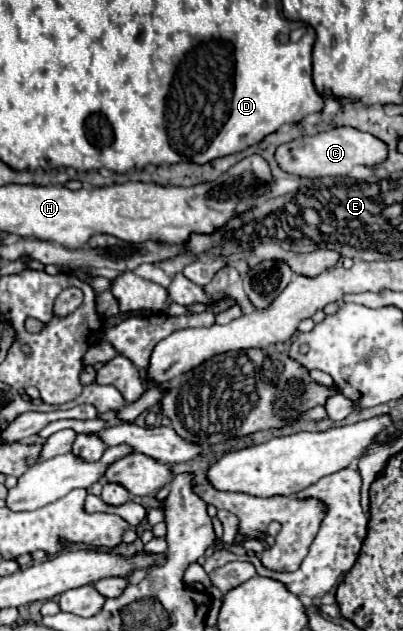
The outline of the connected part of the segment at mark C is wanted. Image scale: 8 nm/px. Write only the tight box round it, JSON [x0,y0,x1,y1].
[274,127,386,179]

